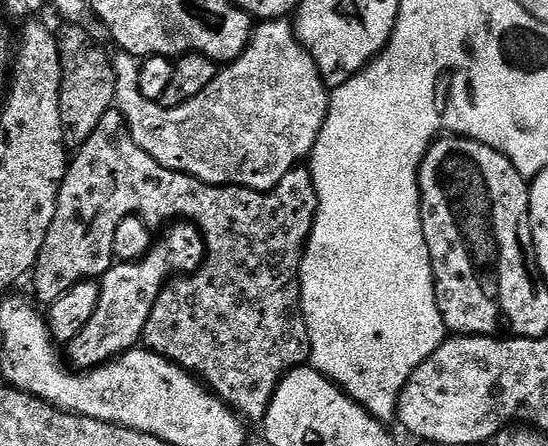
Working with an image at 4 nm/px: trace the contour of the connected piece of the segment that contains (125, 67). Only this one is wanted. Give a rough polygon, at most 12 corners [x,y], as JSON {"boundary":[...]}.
{"boundary":[[290,21],[188,102],[115,106],[157,164],[272,190],[310,155],[329,90]]}

